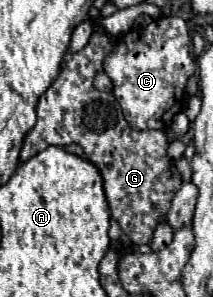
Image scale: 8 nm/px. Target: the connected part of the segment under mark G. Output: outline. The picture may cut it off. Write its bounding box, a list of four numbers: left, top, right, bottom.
[20,32,182,246]

